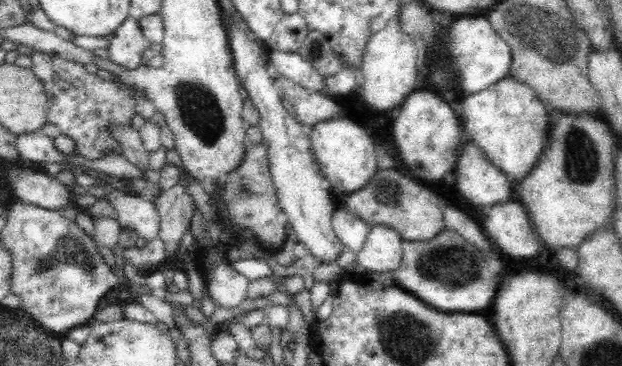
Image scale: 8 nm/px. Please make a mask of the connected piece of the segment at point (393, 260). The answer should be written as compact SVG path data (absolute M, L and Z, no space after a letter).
M371 225L364 247L355 253L356 263L344 268L350 275L360 265L371 273L393 272L402 264L402 237L390 225Z

